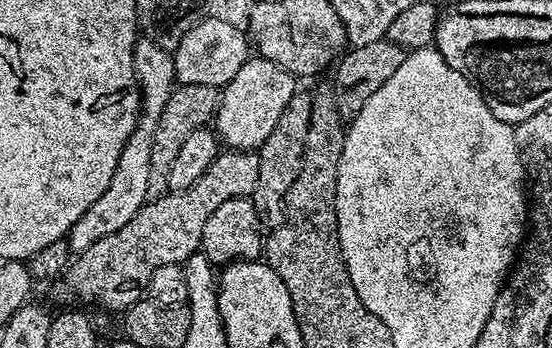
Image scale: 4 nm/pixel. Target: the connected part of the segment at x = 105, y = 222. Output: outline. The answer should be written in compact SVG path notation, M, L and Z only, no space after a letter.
M142 37L134 47L134 72L138 78L138 89L142 92L142 105L138 112L138 123L132 129L124 149L120 153L120 161L116 161L116 173L112 173L112 181L108 181L108 189L100 193L99 199L72 225L68 240L71 252L77 253L88 249L88 245L96 245L100 237L108 237L116 233L116 229L124 229L132 217L148 201L148 172L152 166L152 140L156 134L156 125L160 122L160 113L164 113L164 105L168 105L168 97L172 97L176 86L176 69L174 56L165 51L156 41Z

